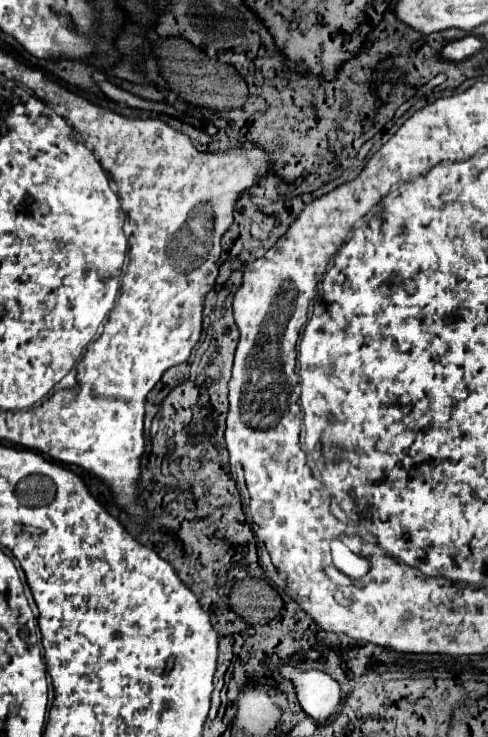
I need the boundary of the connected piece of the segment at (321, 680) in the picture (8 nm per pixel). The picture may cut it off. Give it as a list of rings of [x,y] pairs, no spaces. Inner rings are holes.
[[[281,663],[279,673],[293,683],[303,711],[315,721],[327,721],[337,711],[337,705],[341,703],[341,689],[327,673],[317,669],[301,671],[289,663]]]

